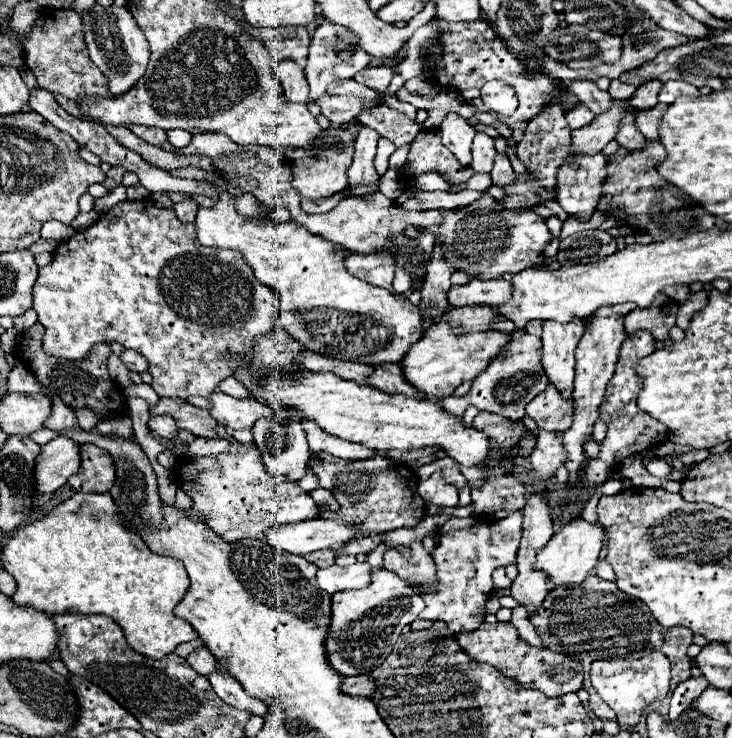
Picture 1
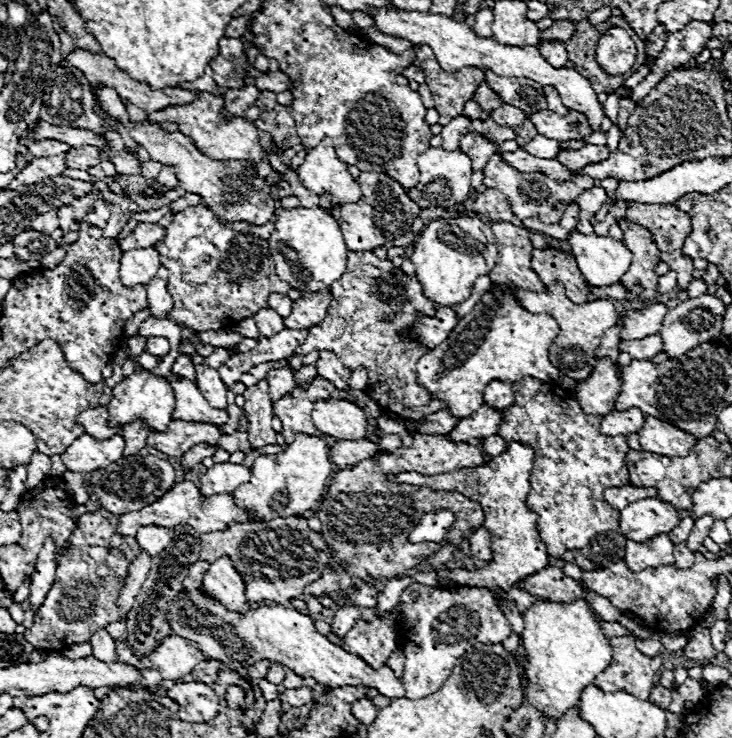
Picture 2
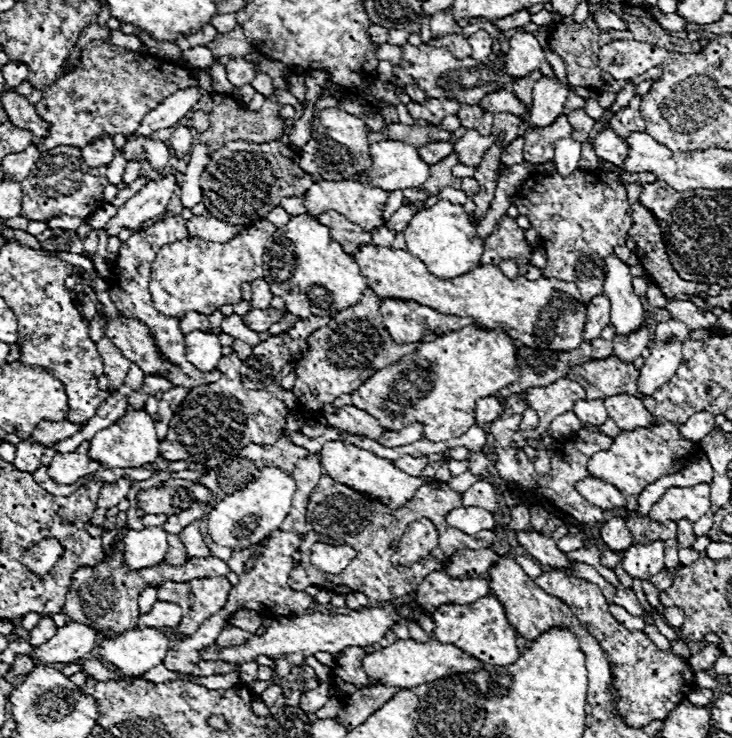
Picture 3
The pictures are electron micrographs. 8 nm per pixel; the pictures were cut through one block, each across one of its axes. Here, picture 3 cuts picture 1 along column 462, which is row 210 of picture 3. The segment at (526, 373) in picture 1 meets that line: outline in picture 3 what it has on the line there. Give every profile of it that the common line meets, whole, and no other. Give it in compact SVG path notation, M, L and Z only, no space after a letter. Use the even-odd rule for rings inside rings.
M414 204L411 205L411 208L402 206L400 210L396 210L396 212L392 214L392 218L386 222L386 226L388 226L390 230L394 230L394 232L404 232L406 226L408 226L408 222L410 222L410 218L414 216L418 209L418 206Z

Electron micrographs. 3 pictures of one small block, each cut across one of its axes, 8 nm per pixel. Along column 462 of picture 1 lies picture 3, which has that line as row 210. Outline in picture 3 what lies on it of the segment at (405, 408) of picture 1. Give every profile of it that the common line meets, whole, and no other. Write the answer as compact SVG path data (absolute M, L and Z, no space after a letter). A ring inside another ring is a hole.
M438 200L434 206L414 214L404 230L404 236L408 252L420 258L436 278L448 280L472 272L480 264L480 256L484 252L484 240L478 236L476 226L472 224L464 206L448 200Z

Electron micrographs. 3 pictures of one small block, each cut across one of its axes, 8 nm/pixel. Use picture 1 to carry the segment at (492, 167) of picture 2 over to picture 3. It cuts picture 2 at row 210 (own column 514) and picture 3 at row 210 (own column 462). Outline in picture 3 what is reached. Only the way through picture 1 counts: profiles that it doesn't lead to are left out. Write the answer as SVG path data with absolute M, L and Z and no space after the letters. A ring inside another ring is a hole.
M586 172L570 174L568 178L558 174L534 174L518 186L512 204L530 220L544 242L548 264L542 268L542 274L578 284L586 304L594 296L602 294L604 258L614 252L614 246L626 242L624 238L632 226L632 212L624 184L614 190L600 178L588 176Z

